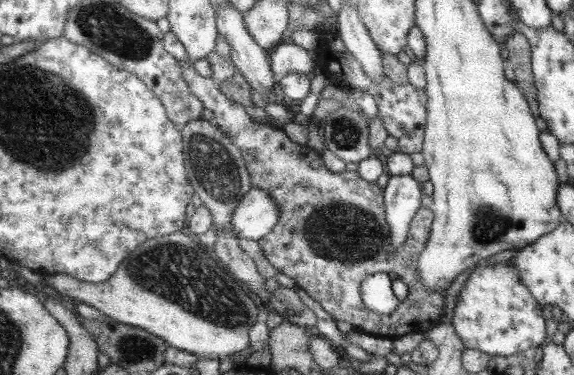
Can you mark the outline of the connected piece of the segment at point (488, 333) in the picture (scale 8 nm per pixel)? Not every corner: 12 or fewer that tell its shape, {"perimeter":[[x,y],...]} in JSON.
{"perimeter":[[507,261],[480,262],[451,325],[464,349],[507,357],[544,340],[540,303]]}

